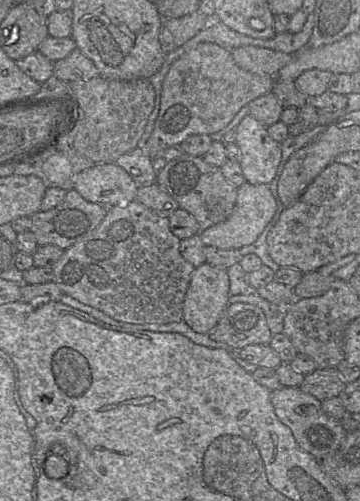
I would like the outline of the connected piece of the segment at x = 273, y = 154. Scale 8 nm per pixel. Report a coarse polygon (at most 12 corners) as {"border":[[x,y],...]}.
{"border":[[249,113],[235,130],[246,182],[269,185],[280,143]]}

